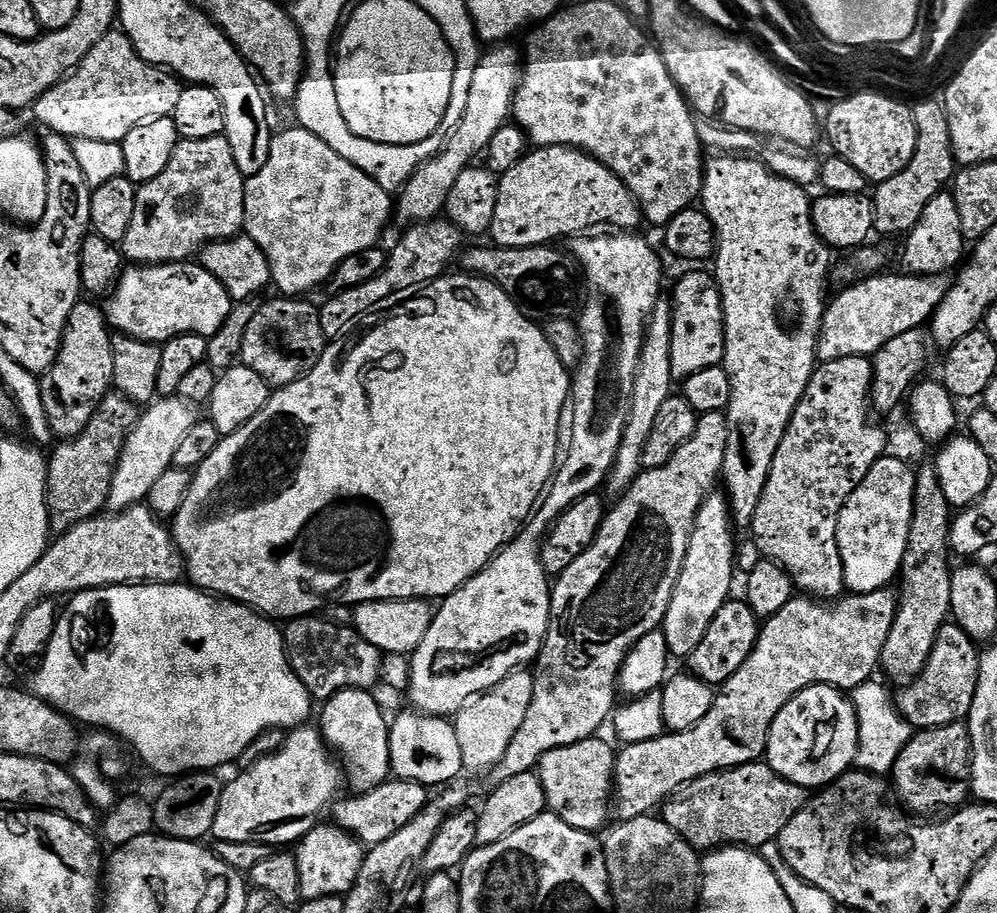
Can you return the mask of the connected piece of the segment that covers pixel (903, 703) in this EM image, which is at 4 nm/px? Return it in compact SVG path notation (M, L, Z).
M949 622L941 628L934 642L934 650L922 670L922 674L910 684L903 685L900 692L895 693L894 703L897 712L916 730L921 728L941 728L947 724L959 724L967 717L970 706L974 702L974 690L978 686L978 670L980 669L981 649L977 641L972 640L966 630L962 630L954 622Z

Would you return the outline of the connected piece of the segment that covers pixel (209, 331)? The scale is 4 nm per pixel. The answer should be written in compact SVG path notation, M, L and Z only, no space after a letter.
M199 262L125 267L107 300L106 319L117 333L159 345L187 332L213 336L234 303L222 282Z

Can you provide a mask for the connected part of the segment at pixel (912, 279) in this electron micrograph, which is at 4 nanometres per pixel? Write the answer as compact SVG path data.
M873 274L867 278L857 279L847 285L845 292L840 292L836 297L827 301L820 327L820 335L816 337L816 359L820 362L834 362L838 358L850 358L851 356L876 355L890 338L898 338L898 334L906 334L906 330L915 328L923 329L936 315L936 308L942 302L942 298L948 293L950 280L943 276L884 276L885 274Z

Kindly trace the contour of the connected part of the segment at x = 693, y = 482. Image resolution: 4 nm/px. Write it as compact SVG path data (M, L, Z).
M706 412L696 421L696 429L688 442L681 446L666 462L666 466L641 471L635 482L619 497L616 505L607 509L602 526L592 547L582 553L563 574L555 577L550 606L550 622L540 657L534 665L534 698L530 710L526 710L526 722L514 734L514 742L506 754L490 769L493 785L514 778L514 774L526 774L539 765L540 759L550 750L570 746L574 742L591 740L600 727L609 723L617 707L618 681L624 659L646 634L657 631L664 623L664 615L670 606L682 562L690 542L696 515L705 496L713 491L712 484L721 479L726 458L728 418L724 412Z

